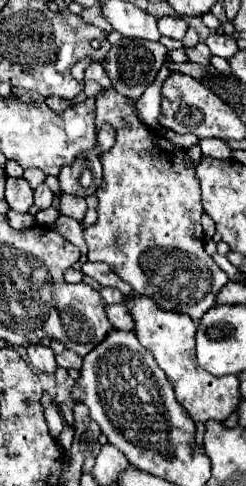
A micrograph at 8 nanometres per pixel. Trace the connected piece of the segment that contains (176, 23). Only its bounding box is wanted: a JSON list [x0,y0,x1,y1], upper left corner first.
[159,16,187,40]

